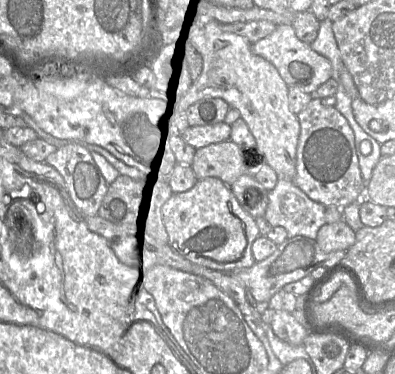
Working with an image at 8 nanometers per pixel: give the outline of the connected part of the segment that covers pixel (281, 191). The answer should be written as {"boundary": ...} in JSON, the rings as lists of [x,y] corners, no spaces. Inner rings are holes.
{"boundary":[[[279,178],[276,186],[268,192],[264,218],[271,227],[284,227],[288,237],[304,236],[315,240],[318,230],[326,223],[325,209],[326,206],[309,198],[292,181]]]}

